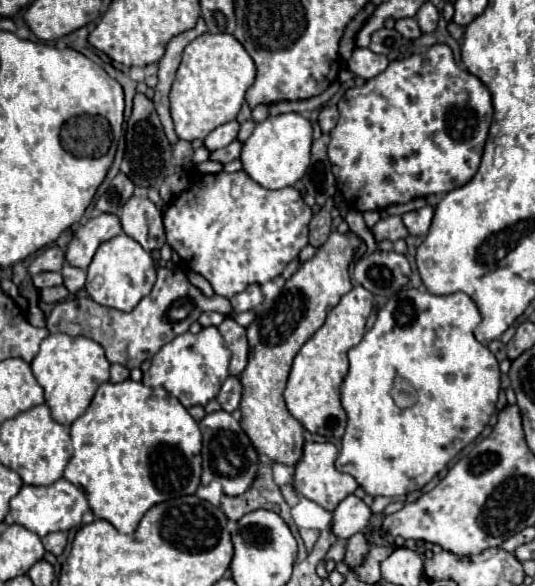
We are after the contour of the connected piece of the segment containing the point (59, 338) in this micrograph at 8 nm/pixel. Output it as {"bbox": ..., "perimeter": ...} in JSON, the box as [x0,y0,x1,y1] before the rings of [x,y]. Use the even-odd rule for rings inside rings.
{"bbox":[32,334,110,426],"perimeter":[[[50,334],[42,340],[40,352],[32,360],[32,372],[44,388],[46,404],[50,406],[54,420],[70,426],[80,414],[86,412],[90,400],[100,384],[110,380],[110,362],[104,356],[104,348],[86,336]]]}

